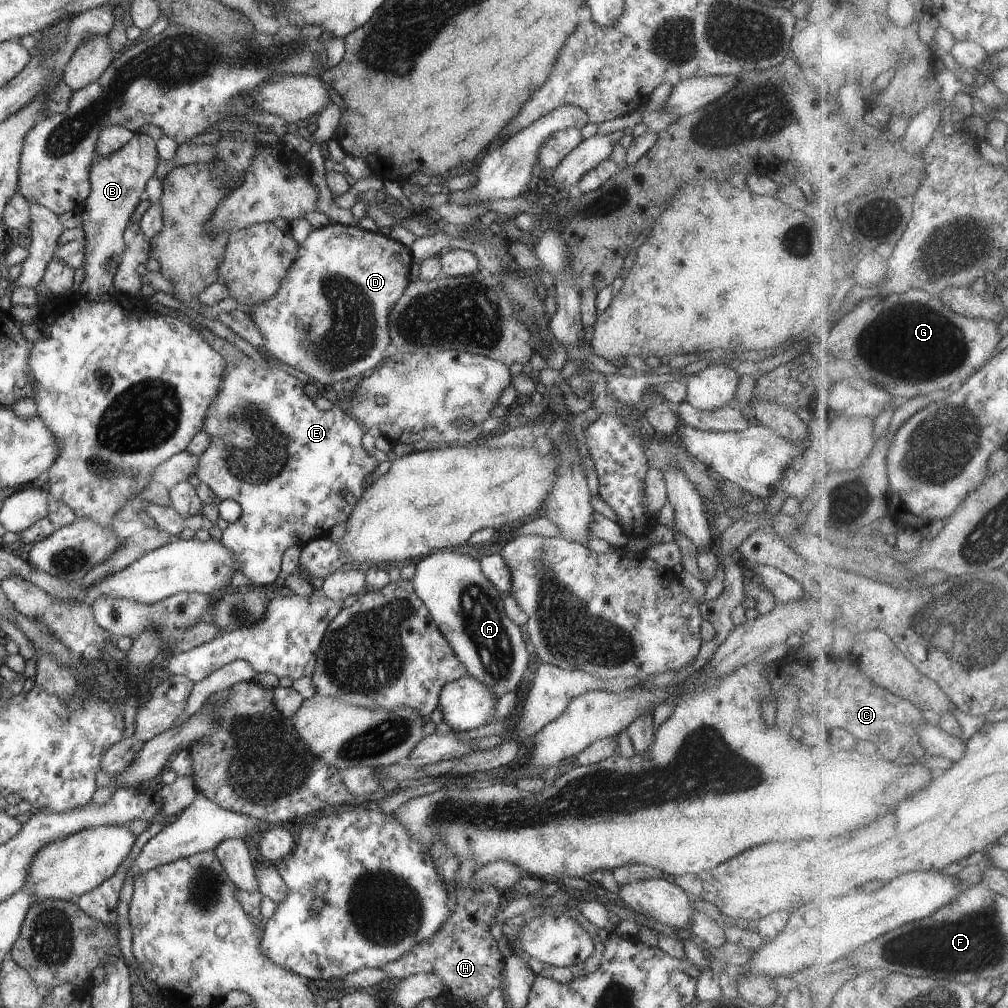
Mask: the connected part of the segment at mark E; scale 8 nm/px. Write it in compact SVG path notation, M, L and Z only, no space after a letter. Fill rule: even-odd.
M247 356L240 361L238 366L227 365L221 386L219 387L216 399L208 410L204 420L204 431L209 434L211 446L199 456L197 476L201 483L206 484L213 494L222 502L225 499L232 499L242 507L242 515L234 524L229 524L228 528L222 532L220 541L228 550L234 552L238 570L250 579L253 586L268 586L273 584L278 578L281 571L281 562L285 550L295 544L300 546L316 538L329 537L330 530L338 524L344 523L349 518L353 506L350 506L344 500L346 492L352 492L357 498L365 492L364 483L368 475L372 475L374 470L379 466L379 462L367 454L367 450L362 446L362 438L366 430L360 425L345 409L344 404L335 403L332 410L326 412L318 410L314 401L312 401L303 390L305 379L300 375L292 372L285 372L279 368L265 370L263 366L257 364Z

